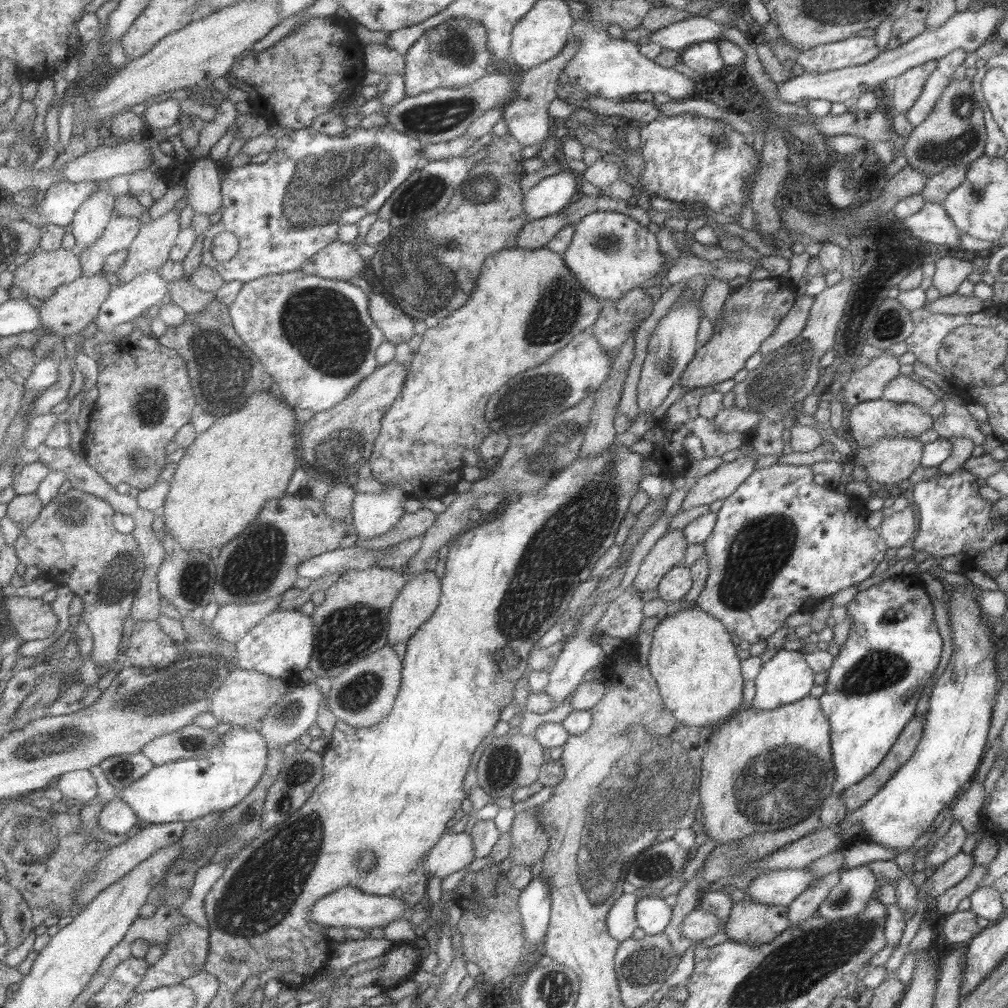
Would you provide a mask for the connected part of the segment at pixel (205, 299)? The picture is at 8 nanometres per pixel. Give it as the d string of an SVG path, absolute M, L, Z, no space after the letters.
M187 279L168 284L169 301L177 304L188 313L198 313L215 300L215 291L205 292L195 287Z

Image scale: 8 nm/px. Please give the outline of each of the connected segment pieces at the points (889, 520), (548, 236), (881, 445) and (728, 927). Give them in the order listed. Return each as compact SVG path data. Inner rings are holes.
M910 504L900 511L891 513L889 517L883 519L877 527L881 540L888 548L899 548L915 532L915 518L913 518L913 505Z
M563 212L554 216L549 216L541 220L533 220L523 228L519 234L517 247L519 249L536 250L547 246L555 234L567 226L567 219Z
M880 438L871 446L855 449L853 457L863 463L867 480L903 485L920 465L923 445L913 438Z
M742 899L731 905L724 924L725 936L735 942L763 944L790 927L788 906L765 905Z

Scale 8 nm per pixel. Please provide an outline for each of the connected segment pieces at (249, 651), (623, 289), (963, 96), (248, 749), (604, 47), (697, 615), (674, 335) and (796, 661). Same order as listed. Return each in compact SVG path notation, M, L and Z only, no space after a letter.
M297 609L273 611L236 644L237 668L259 670L280 679L307 670L315 650L314 628L312 614L307 615Z
M598 211L586 215L576 225L567 250L563 252L567 268L574 272L579 287L601 302L617 301L639 284L649 280L663 267L655 234L633 218L617 211Z
M967 77L958 81L952 78L947 83L933 108L913 127L899 150L906 158L906 166L922 174L932 175L948 166L968 165L983 155L986 130L982 111L973 96L972 83Z
M257 725L234 727L224 732L223 740L215 750L156 767L141 781L116 794L130 806L139 821L145 820L145 825L194 821L241 804L266 774L269 758L269 746Z
M587 12L574 22L573 36L580 42L578 51L563 68L568 76L568 82L580 86L589 94L622 100L629 94L641 94L641 92L664 92L673 100L681 100L693 90L694 79L685 77L675 71L673 67L665 68L653 63L639 54L638 45L627 39L612 39L605 33L606 28L595 27L587 23Z
M694 603L675 612L669 611L660 619L650 635L652 639L646 667L655 679L661 702L677 722L695 728L717 726L725 722L731 716L731 712L743 705L744 680L741 678L739 658L735 655L736 641L720 620L703 612Z
M687 299L685 303L676 306L675 310L669 310L663 315L653 332L648 338L647 355L640 370L640 377L636 385L636 404L641 412L652 412L655 410L673 384L678 382L680 374L695 356L695 346L697 346L699 326L699 301Z
M780 648L769 660L762 662L753 680L754 698L750 707L755 710L775 710L777 706L791 704L805 698L813 686L813 675L814 672L804 659L803 650L789 651Z

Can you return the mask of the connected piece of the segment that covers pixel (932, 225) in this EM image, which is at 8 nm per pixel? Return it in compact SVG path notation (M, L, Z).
M925 202L918 212L903 219L903 228L913 239L923 243L960 246L961 232L955 229L941 204Z

